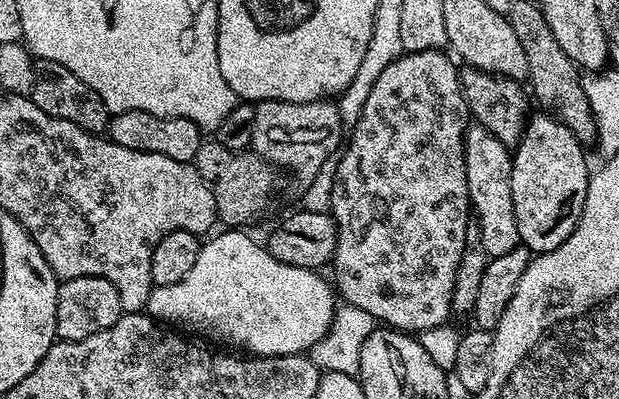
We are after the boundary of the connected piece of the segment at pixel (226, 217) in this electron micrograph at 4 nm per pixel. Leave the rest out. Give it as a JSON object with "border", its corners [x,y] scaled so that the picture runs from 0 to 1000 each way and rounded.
{"border":[[[338,346],[321,366],[315,419],[347,496],[351,549],[359,564],[402,566],[396,561],[418,549],[433,526],[449,434],[426,391],[417,391],[407,376],[367,376],[367,366],[360,366],[349,346]]]}

